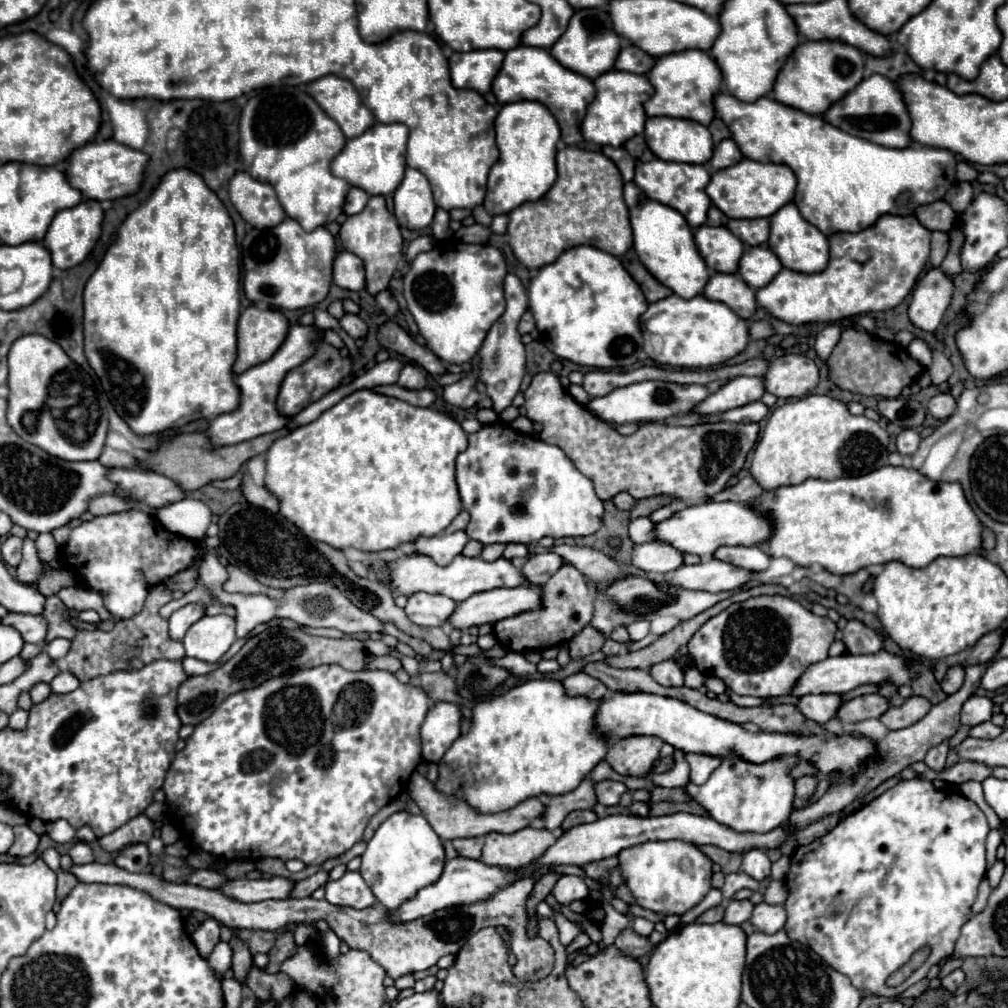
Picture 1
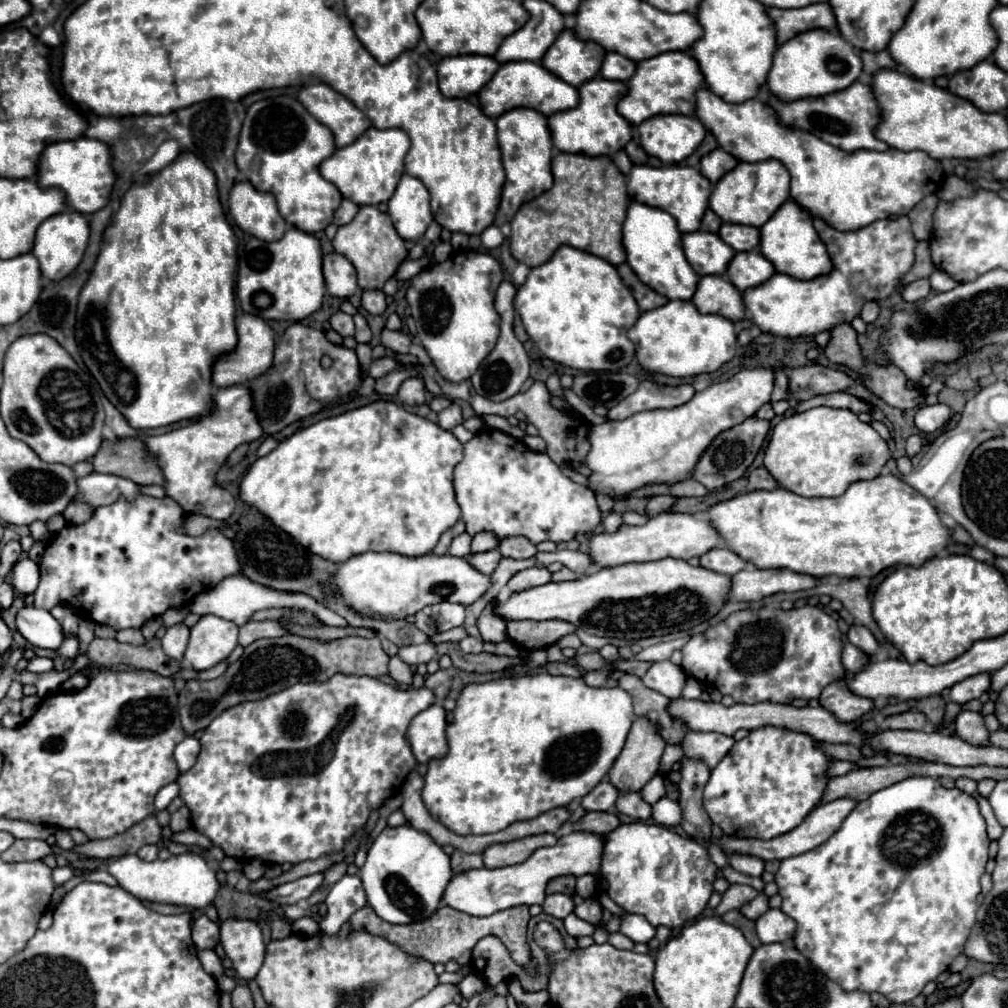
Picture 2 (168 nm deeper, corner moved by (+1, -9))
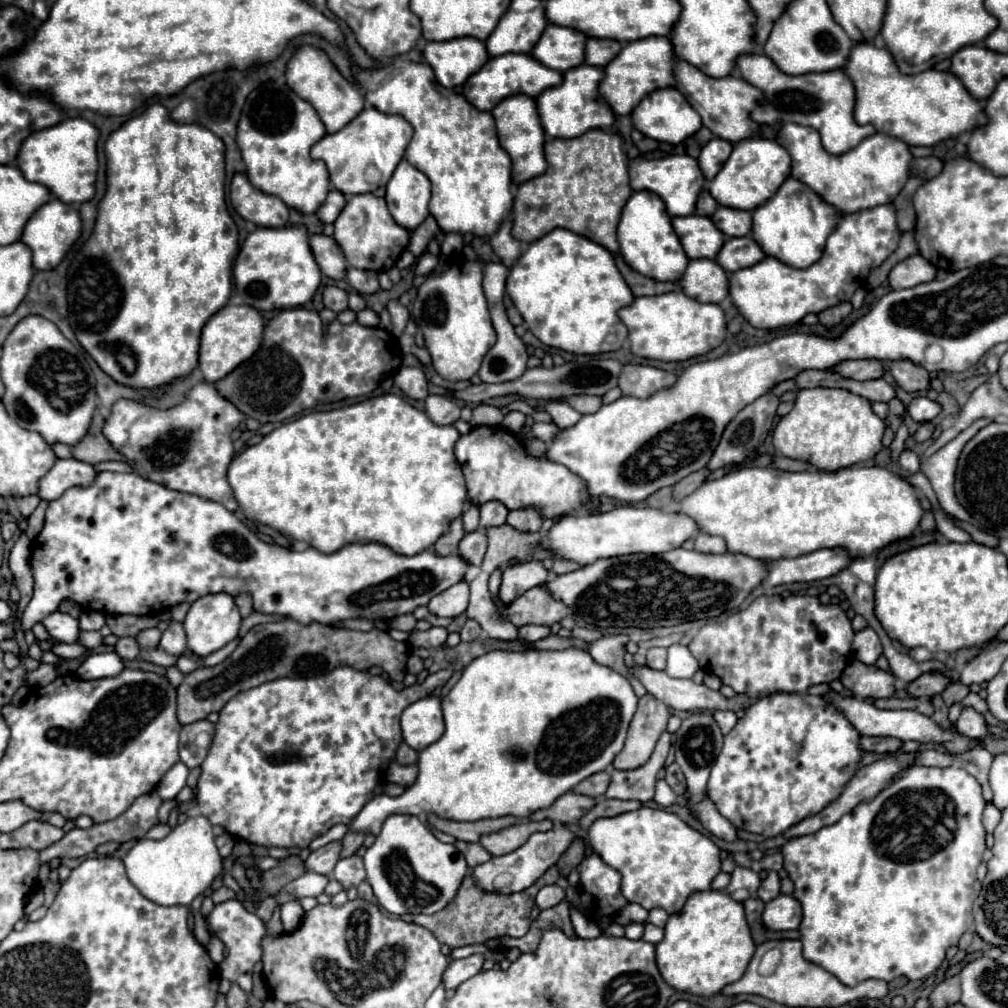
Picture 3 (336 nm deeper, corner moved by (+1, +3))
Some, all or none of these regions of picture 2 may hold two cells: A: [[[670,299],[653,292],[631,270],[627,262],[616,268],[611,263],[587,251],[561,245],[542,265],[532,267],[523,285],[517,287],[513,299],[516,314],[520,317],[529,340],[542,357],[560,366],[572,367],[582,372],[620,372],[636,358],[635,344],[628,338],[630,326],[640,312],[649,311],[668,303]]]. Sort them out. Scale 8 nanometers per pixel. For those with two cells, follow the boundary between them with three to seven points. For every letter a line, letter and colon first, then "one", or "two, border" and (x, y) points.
A: two, border (616, 268), (620, 279), (630, 291), (640, 311)

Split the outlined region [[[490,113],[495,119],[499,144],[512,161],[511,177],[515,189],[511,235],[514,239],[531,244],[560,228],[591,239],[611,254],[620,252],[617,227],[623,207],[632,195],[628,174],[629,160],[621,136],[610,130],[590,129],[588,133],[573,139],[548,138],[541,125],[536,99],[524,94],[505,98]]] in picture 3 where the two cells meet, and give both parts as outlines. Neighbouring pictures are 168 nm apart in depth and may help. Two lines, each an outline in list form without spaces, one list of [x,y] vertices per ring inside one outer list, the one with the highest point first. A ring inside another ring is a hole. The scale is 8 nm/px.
[[[524,94],[512,95],[498,103],[490,111],[496,123],[496,130],[501,148],[509,154],[512,161],[512,184],[517,187],[533,177],[541,176],[548,168],[544,152],[544,142],[547,140],[541,118],[537,110],[536,99]]]
[[[590,129],[573,139],[547,138],[544,142],[548,168],[541,176],[525,181],[514,189],[512,205],[511,235],[514,239],[528,244],[548,235],[554,229],[567,229],[577,235],[598,243],[611,254],[620,252],[617,227],[626,202],[632,195],[628,174],[628,156],[620,135],[610,130]]]

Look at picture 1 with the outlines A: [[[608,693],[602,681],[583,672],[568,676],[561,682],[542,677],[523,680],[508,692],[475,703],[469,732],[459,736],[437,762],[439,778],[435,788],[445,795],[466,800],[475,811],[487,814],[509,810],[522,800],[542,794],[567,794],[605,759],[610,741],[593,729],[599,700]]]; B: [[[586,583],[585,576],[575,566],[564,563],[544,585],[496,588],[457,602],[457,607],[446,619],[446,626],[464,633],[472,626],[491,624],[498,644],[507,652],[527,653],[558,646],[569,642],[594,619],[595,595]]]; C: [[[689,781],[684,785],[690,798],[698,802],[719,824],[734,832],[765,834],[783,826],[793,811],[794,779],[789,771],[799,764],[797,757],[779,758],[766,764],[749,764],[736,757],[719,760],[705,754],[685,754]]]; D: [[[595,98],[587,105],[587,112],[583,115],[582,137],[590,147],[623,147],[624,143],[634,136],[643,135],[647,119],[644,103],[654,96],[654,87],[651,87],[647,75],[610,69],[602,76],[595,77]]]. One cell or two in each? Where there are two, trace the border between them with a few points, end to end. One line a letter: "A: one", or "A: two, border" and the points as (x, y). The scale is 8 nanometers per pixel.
A: two, border (562, 681), (561, 684), (568, 695), (582, 695), (598, 701)
B: two, border (541, 585), (540, 600), (537, 607), (503, 617), (493, 625)
C: two, border (721, 760), (703, 783), (698, 785), (689, 781)
D: one

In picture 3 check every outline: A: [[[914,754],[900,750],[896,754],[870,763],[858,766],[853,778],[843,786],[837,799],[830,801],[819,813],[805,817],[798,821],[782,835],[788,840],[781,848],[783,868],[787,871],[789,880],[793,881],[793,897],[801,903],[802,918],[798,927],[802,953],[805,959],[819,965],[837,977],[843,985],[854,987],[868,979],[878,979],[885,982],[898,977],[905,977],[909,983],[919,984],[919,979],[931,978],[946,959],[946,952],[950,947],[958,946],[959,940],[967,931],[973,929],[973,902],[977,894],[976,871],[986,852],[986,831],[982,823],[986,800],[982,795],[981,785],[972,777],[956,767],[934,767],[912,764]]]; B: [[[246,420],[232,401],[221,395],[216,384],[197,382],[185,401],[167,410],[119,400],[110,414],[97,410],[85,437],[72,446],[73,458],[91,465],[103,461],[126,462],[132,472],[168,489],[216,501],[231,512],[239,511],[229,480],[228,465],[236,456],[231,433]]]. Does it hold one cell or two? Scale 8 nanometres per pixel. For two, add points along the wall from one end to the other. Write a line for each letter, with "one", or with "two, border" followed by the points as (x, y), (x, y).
A: two, border (912, 764), (905, 766), (869, 800), (861, 800), (833, 824), (788, 840)
B: two, border (106, 415), (102, 425), (102, 433), (125, 457), (126, 462)

